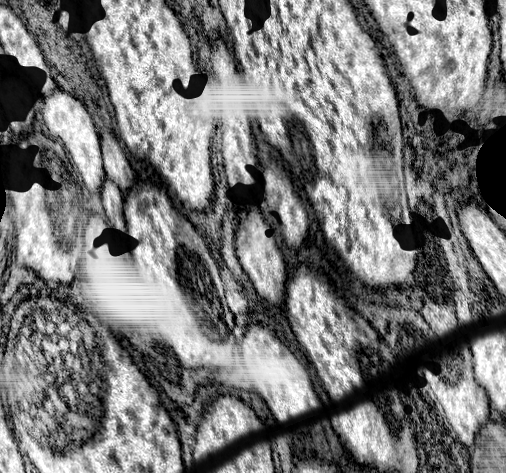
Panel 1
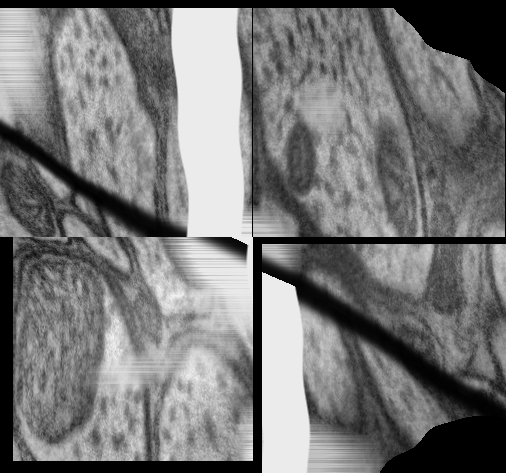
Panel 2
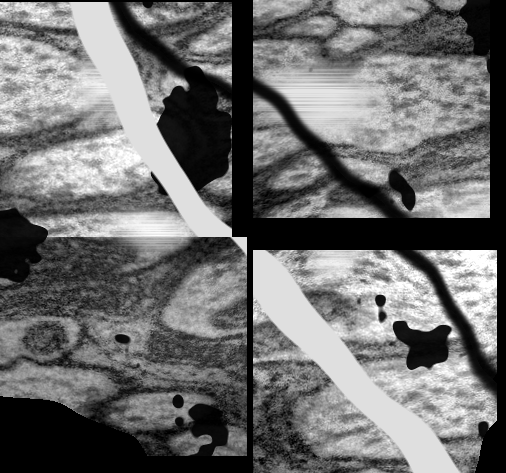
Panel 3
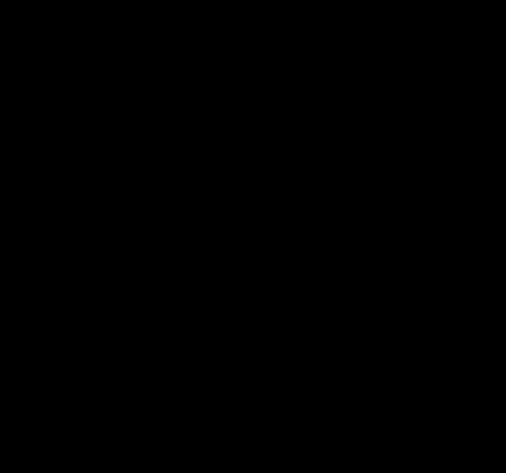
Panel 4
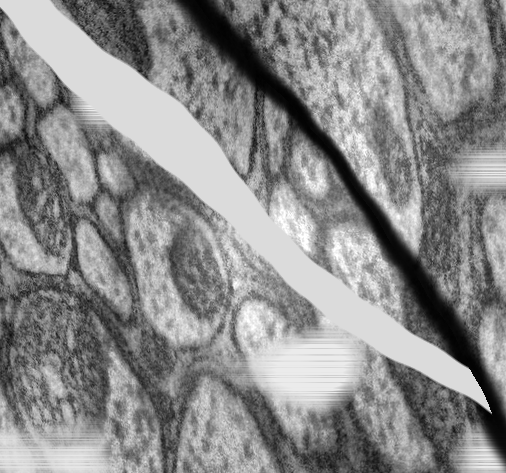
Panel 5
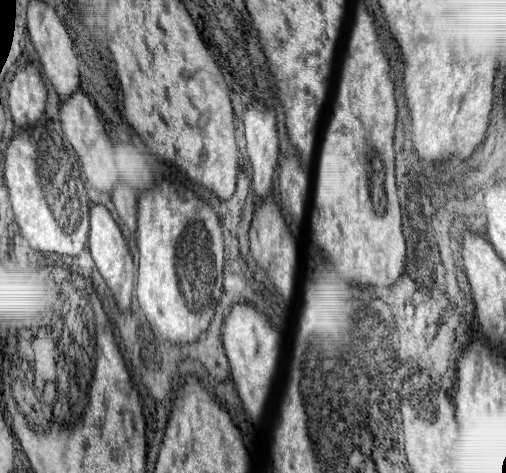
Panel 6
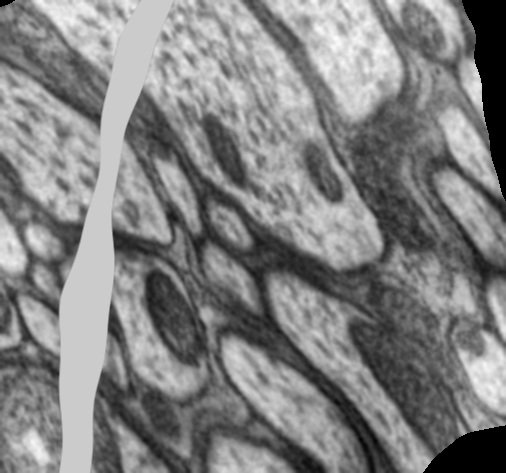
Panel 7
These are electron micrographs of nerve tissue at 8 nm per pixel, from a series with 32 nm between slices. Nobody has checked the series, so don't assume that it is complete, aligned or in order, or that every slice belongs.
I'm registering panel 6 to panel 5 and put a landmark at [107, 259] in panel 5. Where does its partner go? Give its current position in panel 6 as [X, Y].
[118, 242]

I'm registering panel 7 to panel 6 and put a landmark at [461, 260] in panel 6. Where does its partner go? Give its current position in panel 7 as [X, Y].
[436, 199]

